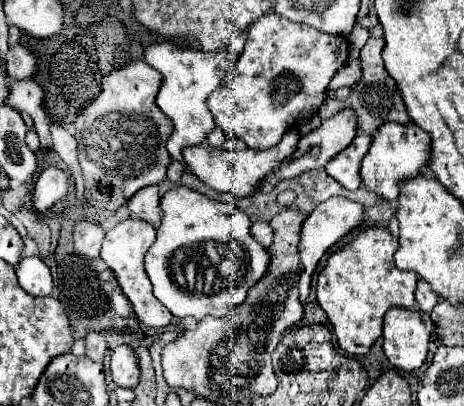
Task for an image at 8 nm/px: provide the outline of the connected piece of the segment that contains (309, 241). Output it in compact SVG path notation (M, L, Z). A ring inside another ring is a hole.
M336 196L332 200L326 200L322 204L318 204L310 214L308 218L304 220L302 224L302 232L300 232L300 244L298 244L298 252L300 252L300 262L302 262L302 268L300 268L300 282L298 282L298 290L300 290L300 302L306 304L306 298L308 298L308 292L310 292L310 278L312 278L312 272L316 270L318 266L318 260L324 256L324 252L336 244L342 236L346 236L352 228L356 228L364 218L364 208L362 204L358 202L352 202L344 196Z

